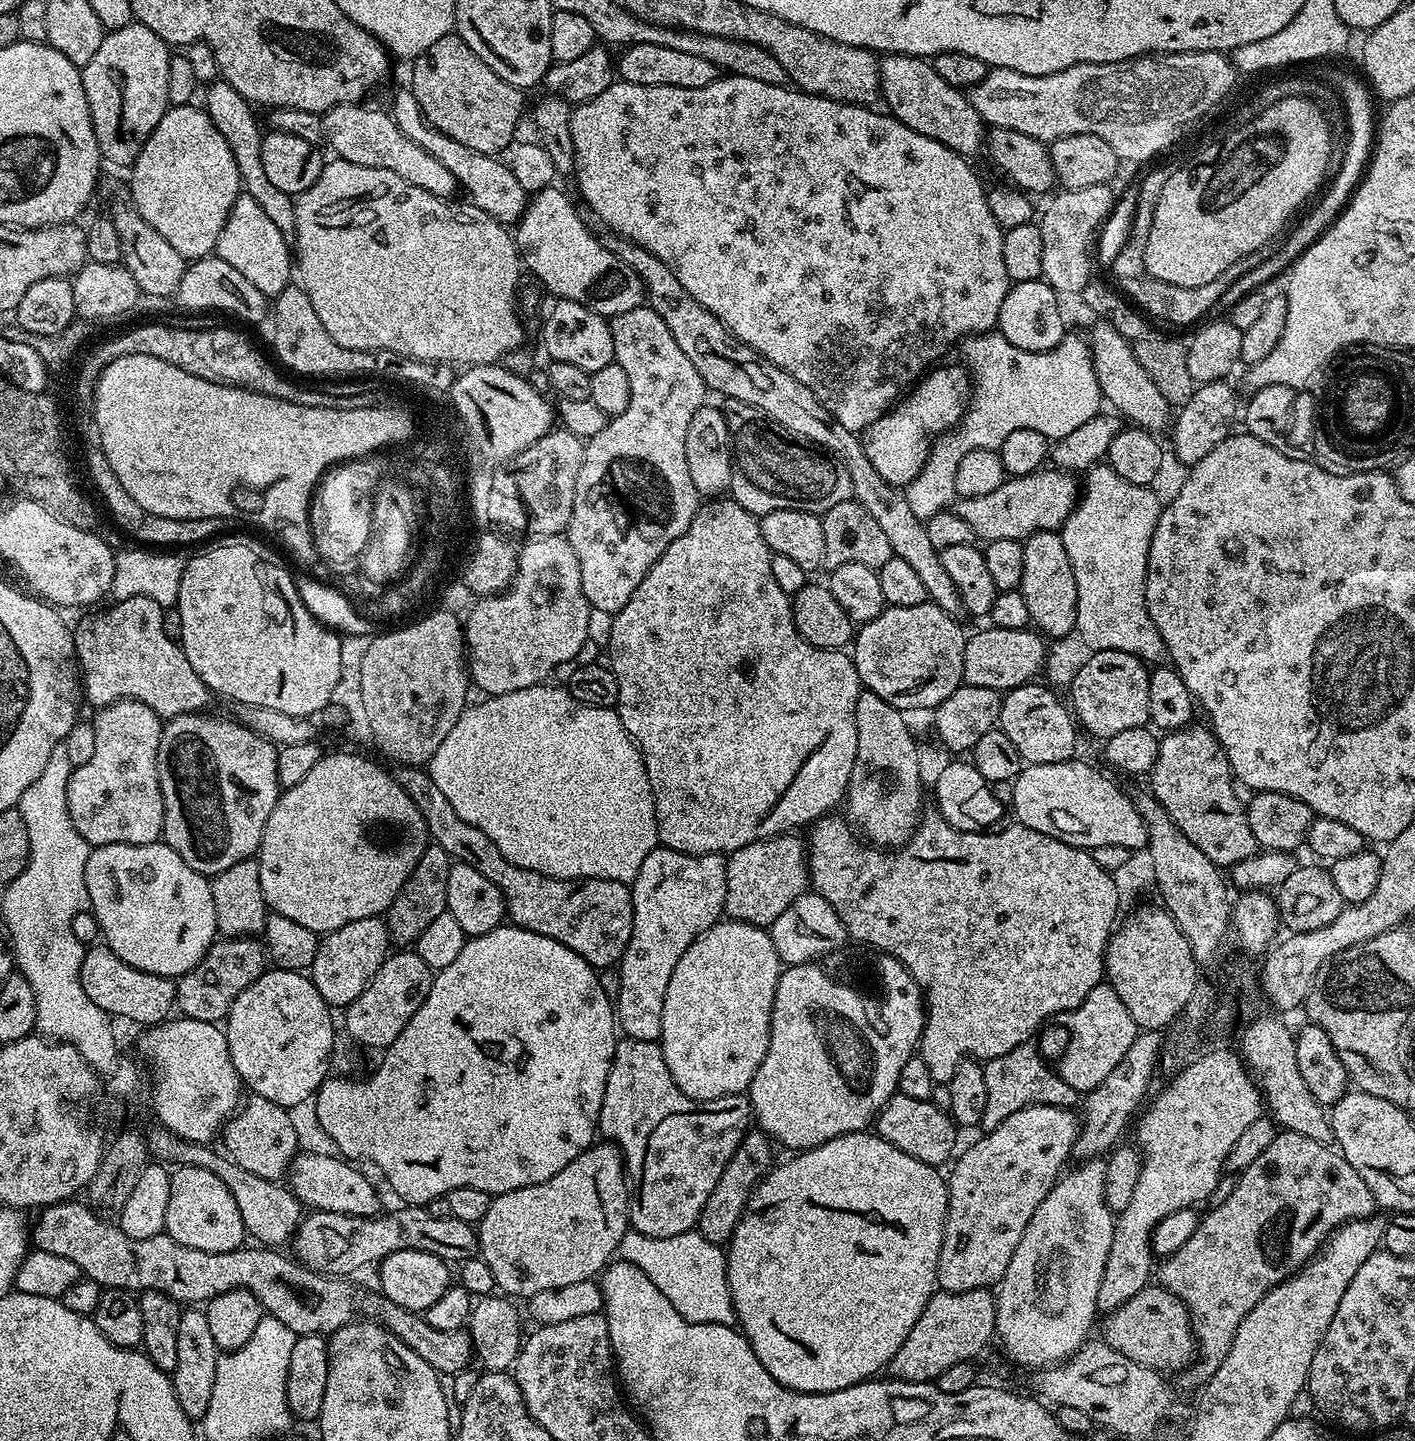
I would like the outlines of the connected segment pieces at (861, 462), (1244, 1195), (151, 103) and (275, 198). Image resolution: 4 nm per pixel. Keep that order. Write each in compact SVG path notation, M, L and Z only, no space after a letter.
M605 235L602 243L619 260L626 262L626 266L630 266L634 274L638 274L638 278L644 283L647 307L652 308L654 314L662 318L662 322L666 322L666 327L670 334L674 334L674 342L678 342L682 354L686 354L694 370L702 374L705 389L711 393L714 391L722 394L728 400L746 402L762 410L765 416L778 422L778 426L790 430L790 434L835 456L850 474L854 499L866 506L866 511L874 517L874 522L878 522L878 527L886 533L893 556L902 558L902 562L907 562L913 568L914 574L918 574L931 603L946 610L946 614L959 617L964 612L964 603L950 579L950 574L946 574L945 568L942 567L938 549L930 543L930 538L926 535L924 521L916 517L914 510L910 510L910 502L906 502L904 495L893 485L886 483L878 470L874 470L874 466L870 466L870 458L866 458L861 437L846 430L842 422L834 419L830 410L822 406L822 402L809 387L798 382L788 371L774 366L764 357L759 357L756 351L737 339L716 315L706 310L702 302L698 302L688 293L686 286L682 286L678 278L674 278L670 266L666 266L662 258L654 258L650 250L638 247L623 236Z
M1281 1131L1274 1138L1274 1142L1270 1142L1270 1146L1266 1146L1266 1150L1262 1150L1262 1154L1258 1154L1258 1158L1254 1158L1254 1162L1250 1162L1250 1166L1246 1166L1246 1170L1239 1173L1237 1180L1240 1181L1233 1186L1232 1193L1213 1212L1205 1211L1203 1213L1200 1224L1194 1230L1194 1234L1190 1234L1186 1246L1182 1246L1182 1250L1178 1250L1173 1256L1167 1257L1161 1263L1164 1265L1161 1268L1159 1265L1158 1268L1159 1287L1177 1296L1186 1306L1188 1316L1192 1320L1192 1334L1196 1337L1199 1355L1201 1357L1204 1355L1204 1364L1198 1365L1199 1363L1197 1363L1195 1366L1189 1367L1186 1376L1192 1380L1200 1380L1199 1382L1207 1381L1208 1377L1213 1376L1218 1370L1218 1366L1224 1361L1234 1342L1234 1334L1238 1330L1238 1326L1242 1326L1242 1318L1246 1318L1246 1314L1250 1314L1250 1310L1254 1310L1254 1306L1258 1306L1258 1302L1262 1302L1262 1298L1270 1289L1277 1288L1282 1281L1299 1272L1313 1256L1323 1249L1324 1241L1343 1224L1348 1224L1352 1220L1365 1220L1367 1216L1375 1216L1378 1212L1374 1194L1370 1194L1370 1186L1366 1186L1366 1182L1362 1182L1358 1170L1354 1170L1354 1166L1350 1166L1350 1162L1346 1162L1346 1158L1340 1155L1335 1147L1322 1142L1314 1142L1314 1138L1306 1138L1302 1134Z
M135 22L108 32L94 58L82 66L80 77L90 106L94 138L98 138L101 157L127 169L135 164L146 138L162 122L170 107L166 86L170 79L169 45L150 26Z
M217 78L203 89L202 107L209 118L218 126L218 134L226 138L226 146L230 146L230 154L234 154L234 162L238 166L240 187L243 195L254 198L262 211L274 221L274 226L282 230L282 238L292 242L296 239L296 202L287 192L278 190L270 178L266 178L266 170L262 170L262 142L264 136L260 132L260 124L256 121L253 105L234 86L227 84L223 78Z

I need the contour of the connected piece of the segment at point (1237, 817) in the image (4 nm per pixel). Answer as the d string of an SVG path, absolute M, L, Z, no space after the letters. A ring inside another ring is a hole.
M1196 722L1187 728L1177 728L1175 732L1163 733L1159 737L1158 758L1150 773L1150 791L1166 810L1166 814L1170 814L1174 826L1178 826L1178 830L1182 830L1182 834L1186 834L1186 838L1190 838L1190 842L1194 842L1194 846L1198 846L1198 850L1206 854L1206 858L1213 860L1217 866L1231 866L1256 855L1258 845L1250 830L1245 801L1240 801L1240 796L1236 793L1237 785L1234 783L1230 762L1211 727L1201 724Z

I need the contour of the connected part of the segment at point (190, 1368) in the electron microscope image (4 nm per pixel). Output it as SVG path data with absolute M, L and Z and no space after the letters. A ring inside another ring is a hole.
M188 1306L178 1318L178 1342L174 1346L176 1357L172 1360L170 1375L178 1406L193 1422L203 1421L206 1406L210 1406L210 1394L214 1394L214 1374L221 1358L221 1351L210 1338L210 1322L206 1322L206 1311L200 1306Z

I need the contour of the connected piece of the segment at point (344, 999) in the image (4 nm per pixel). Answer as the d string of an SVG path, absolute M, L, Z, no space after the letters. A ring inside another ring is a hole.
M380 916L358 918L358 922L350 922L338 930L327 933L321 939L318 952L314 954L314 962L310 969L312 985L322 994L329 1006L347 1006L366 990L370 978L382 966L382 962L390 955L390 937L387 923Z

